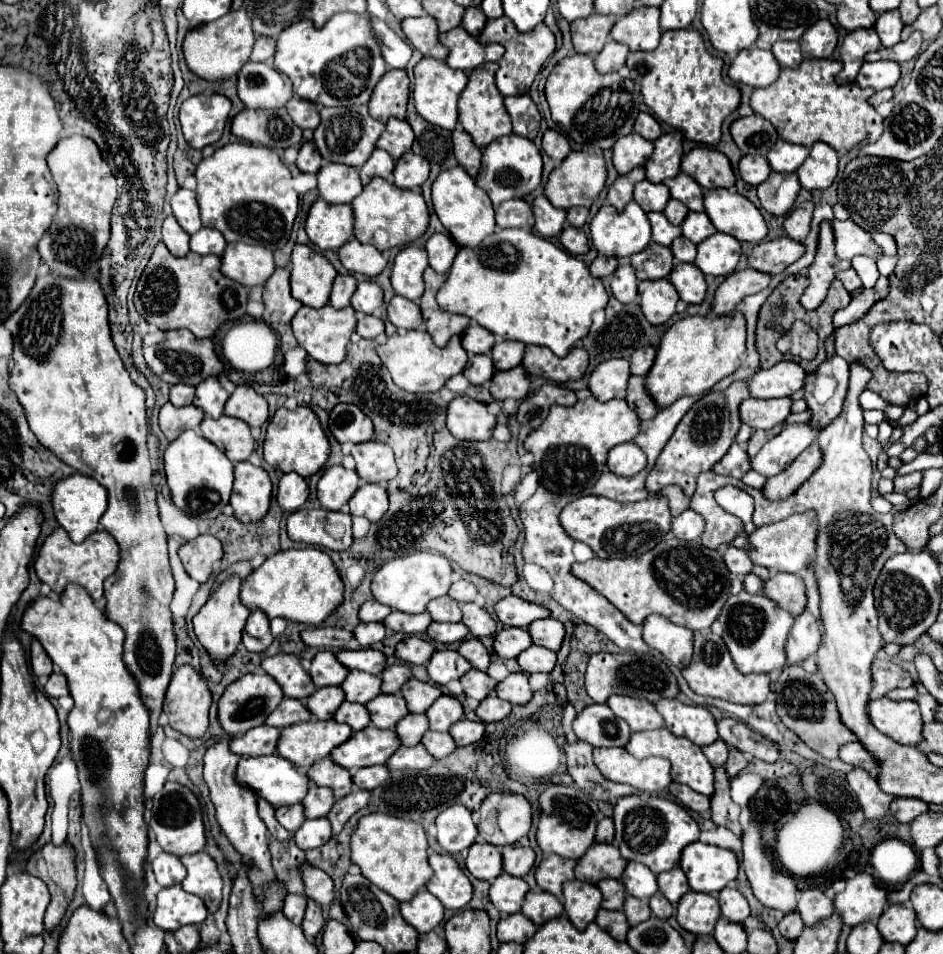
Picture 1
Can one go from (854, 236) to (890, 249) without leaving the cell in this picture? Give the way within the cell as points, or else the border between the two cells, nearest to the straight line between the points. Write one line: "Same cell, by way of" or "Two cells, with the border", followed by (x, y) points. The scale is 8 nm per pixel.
Two cells, with the border (871, 234), (872, 241), (876, 243), (878, 251), (880, 252), (881, 256)

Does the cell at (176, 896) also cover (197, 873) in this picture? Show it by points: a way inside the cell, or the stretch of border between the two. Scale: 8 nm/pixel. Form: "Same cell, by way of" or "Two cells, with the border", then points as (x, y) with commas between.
Two cells, with the border (181, 885), (184, 888), (184, 891), (186, 891), (186, 893), (197, 895), (204, 902), (204, 905), (206, 905), (206, 907), (208, 908), (209, 914)

